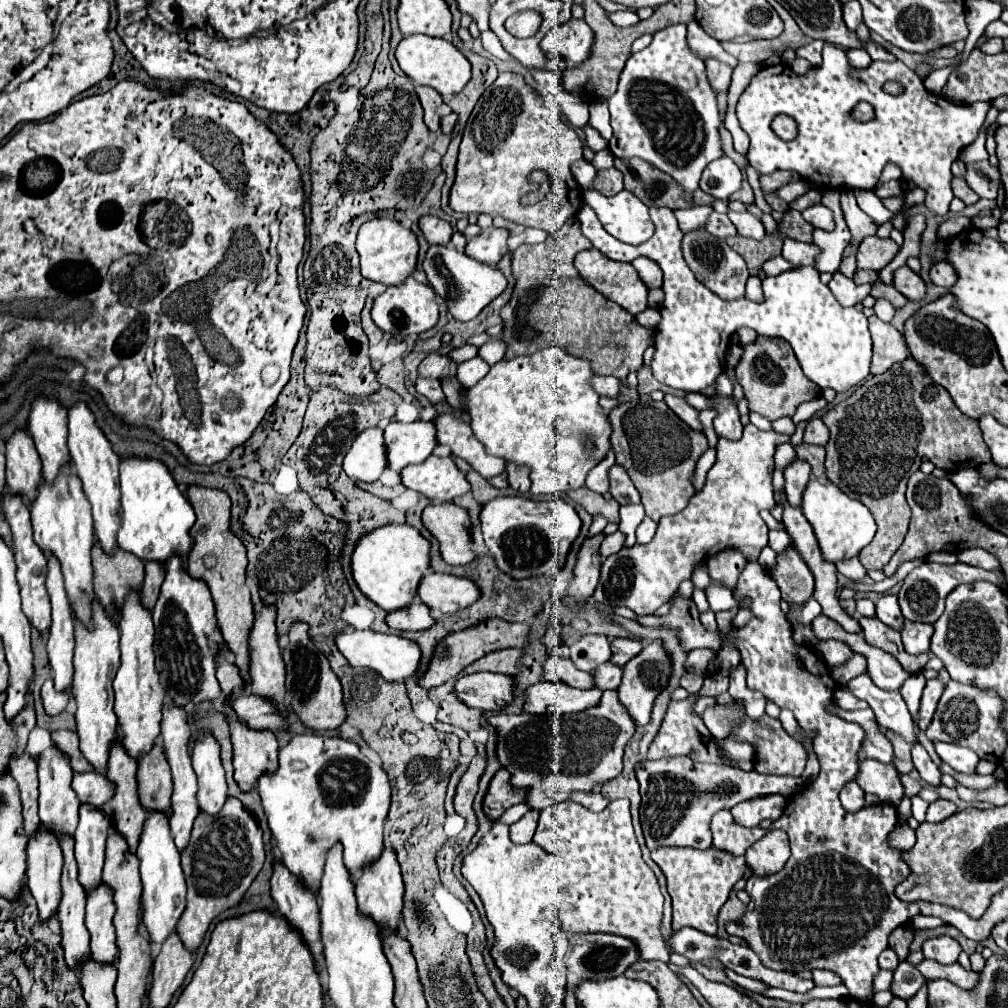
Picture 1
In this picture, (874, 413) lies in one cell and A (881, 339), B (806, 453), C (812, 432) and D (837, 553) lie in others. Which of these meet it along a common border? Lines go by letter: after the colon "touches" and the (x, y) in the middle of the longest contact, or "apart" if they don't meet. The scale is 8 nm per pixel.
A: touches (894, 364)
B: touches (824, 462)
C: touches (828, 429)
D: touches (863, 504)

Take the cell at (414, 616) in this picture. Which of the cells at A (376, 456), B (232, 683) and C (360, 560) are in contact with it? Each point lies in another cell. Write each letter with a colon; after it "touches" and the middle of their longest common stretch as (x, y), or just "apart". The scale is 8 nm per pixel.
A: apart
B: apart
C: touches (402, 607)

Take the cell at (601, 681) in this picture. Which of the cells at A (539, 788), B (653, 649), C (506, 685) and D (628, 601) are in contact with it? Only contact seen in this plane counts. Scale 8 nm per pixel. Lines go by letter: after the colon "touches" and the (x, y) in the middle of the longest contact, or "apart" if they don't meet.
A: touches (609, 689)
B: touches (620, 679)
C: apart
D: apart

